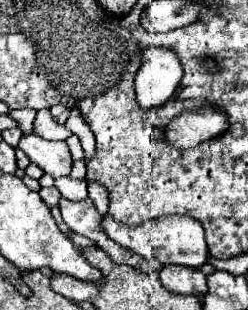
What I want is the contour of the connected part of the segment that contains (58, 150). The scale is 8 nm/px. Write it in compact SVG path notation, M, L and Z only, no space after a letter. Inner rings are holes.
M24 135L18 145L32 163L54 179L66 177L72 169L72 155L66 141L46 141L40 135Z

